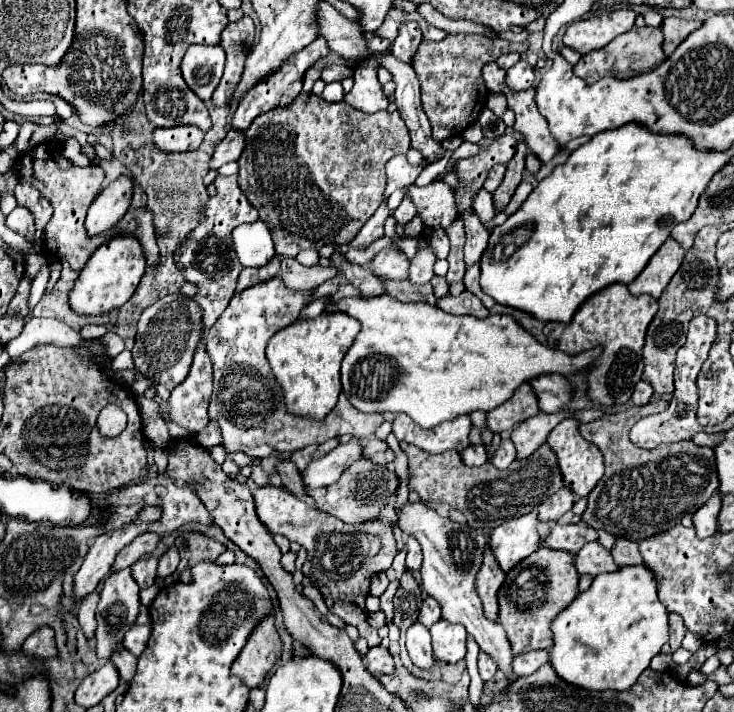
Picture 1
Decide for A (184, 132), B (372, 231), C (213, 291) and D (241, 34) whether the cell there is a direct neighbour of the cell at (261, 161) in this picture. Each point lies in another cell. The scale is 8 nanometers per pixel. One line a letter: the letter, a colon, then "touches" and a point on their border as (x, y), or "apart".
A: apart
B: touches (365, 222)
C: touches (246, 197)
D: apart

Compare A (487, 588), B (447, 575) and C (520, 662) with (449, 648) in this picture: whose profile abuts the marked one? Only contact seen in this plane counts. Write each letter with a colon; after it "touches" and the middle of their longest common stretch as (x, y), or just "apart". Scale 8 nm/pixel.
A: apart
B: touches (456, 623)
C: apart

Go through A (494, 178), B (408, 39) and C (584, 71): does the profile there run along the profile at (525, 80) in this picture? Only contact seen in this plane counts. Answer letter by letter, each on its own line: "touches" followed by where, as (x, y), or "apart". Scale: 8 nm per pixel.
A: apart
B: apart
C: apart

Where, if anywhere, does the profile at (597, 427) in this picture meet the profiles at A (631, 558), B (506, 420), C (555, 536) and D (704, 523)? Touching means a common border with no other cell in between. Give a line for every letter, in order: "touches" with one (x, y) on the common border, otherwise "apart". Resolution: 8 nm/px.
A: touches (628, 538)
B: apart
C: touches (588, 525)
D: touches (705, 502)

